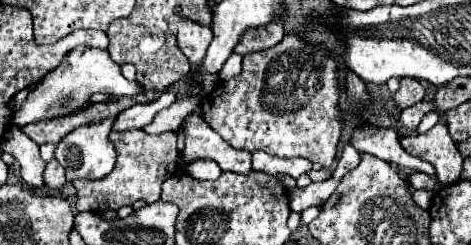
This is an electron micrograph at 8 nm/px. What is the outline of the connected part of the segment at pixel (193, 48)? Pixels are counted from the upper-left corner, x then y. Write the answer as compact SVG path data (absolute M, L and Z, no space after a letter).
M184 19L182 23L178 23L178 47L192 65L202 61L202 55L206 55L206 49L212 37L214 35L210 27L190 23L190 19Z

